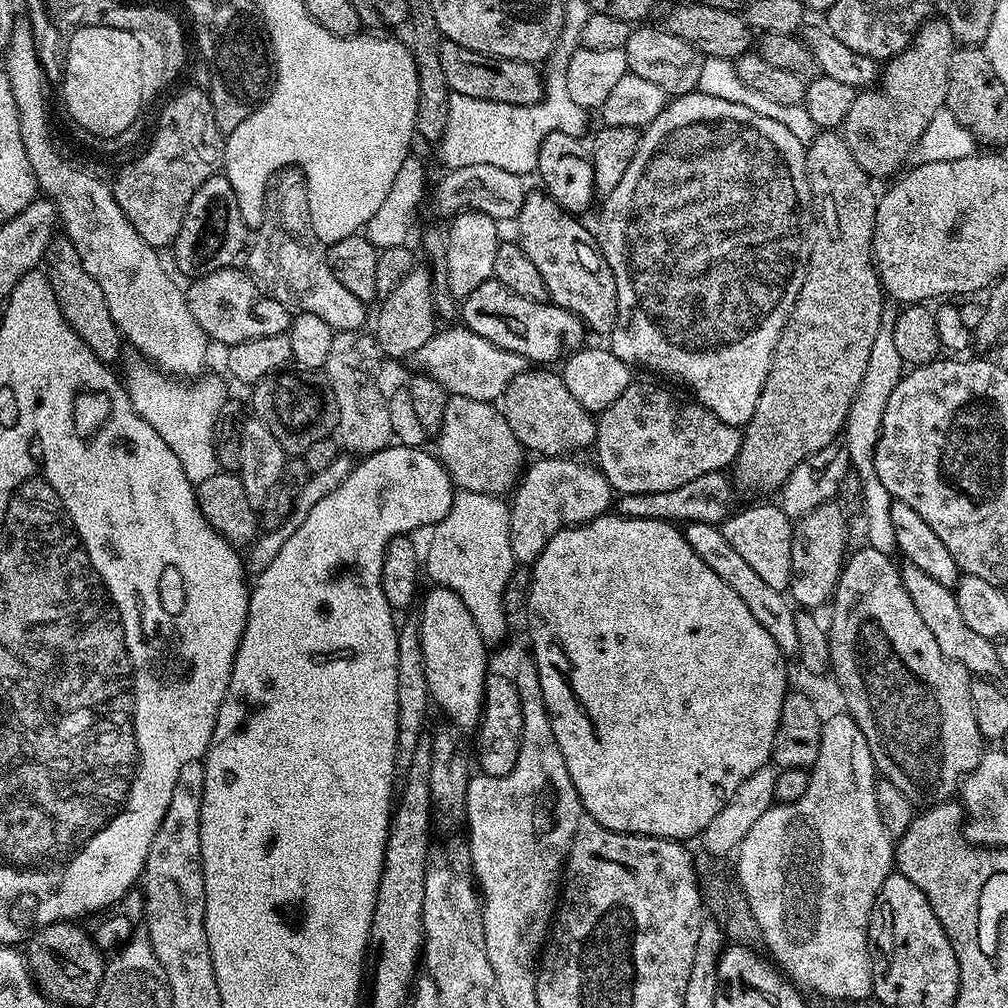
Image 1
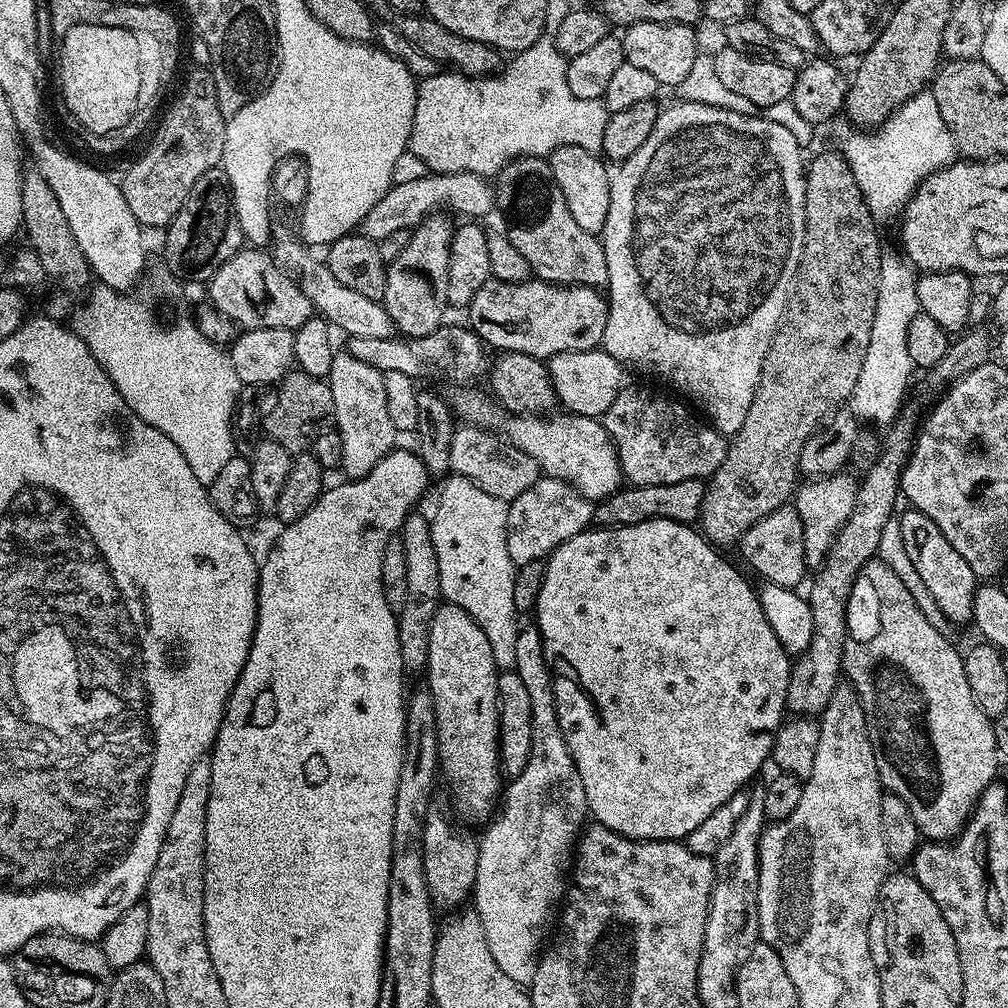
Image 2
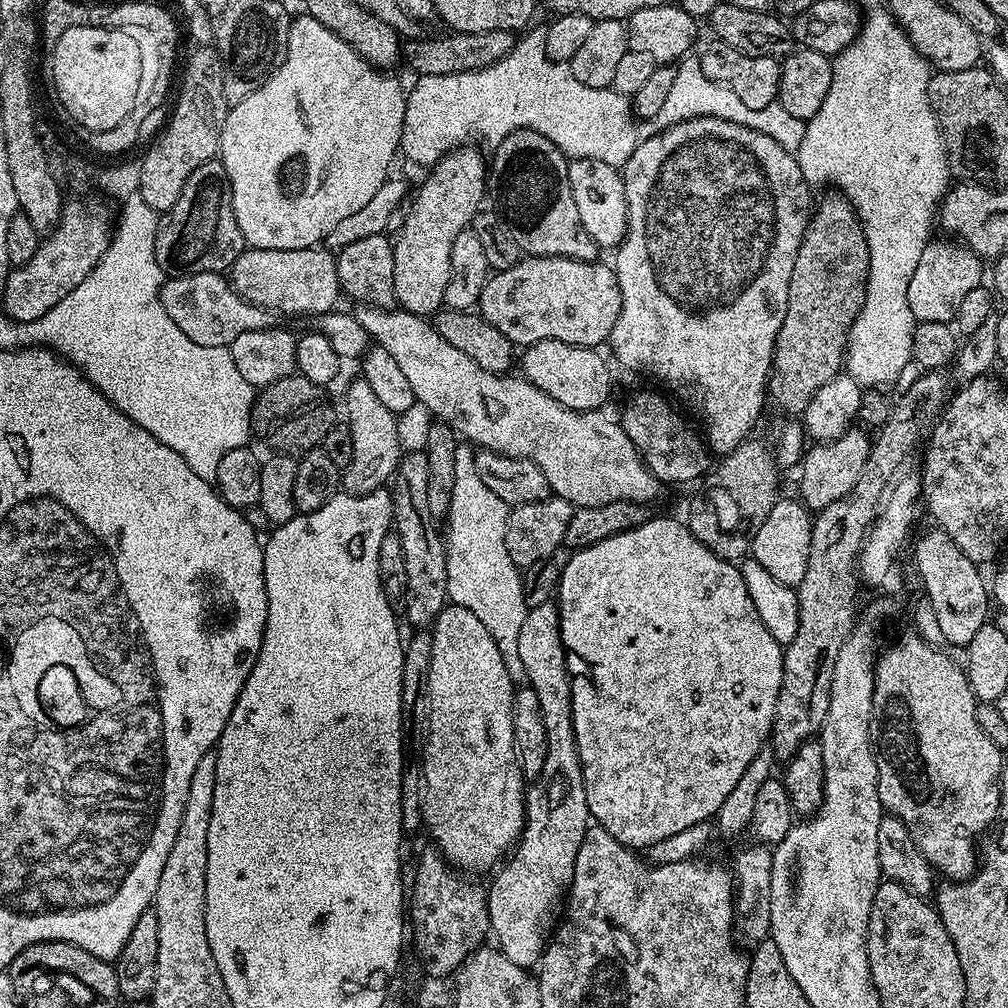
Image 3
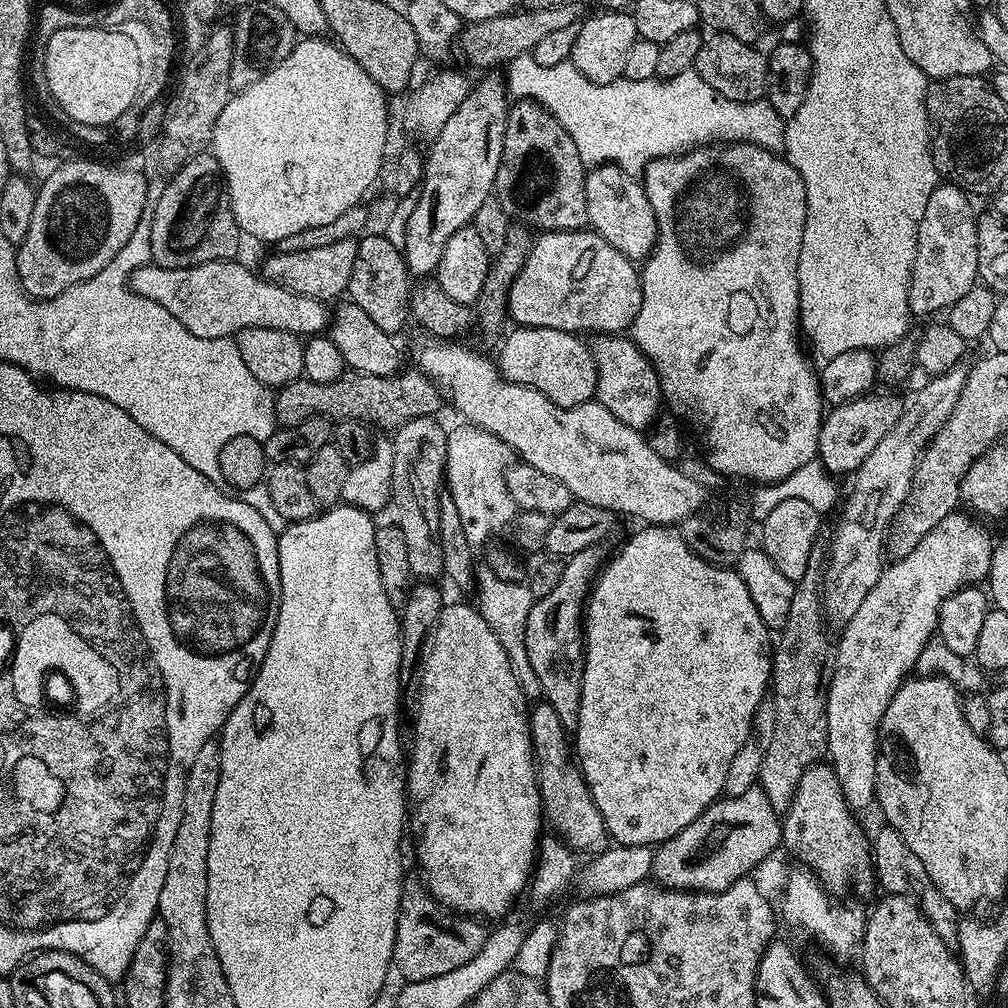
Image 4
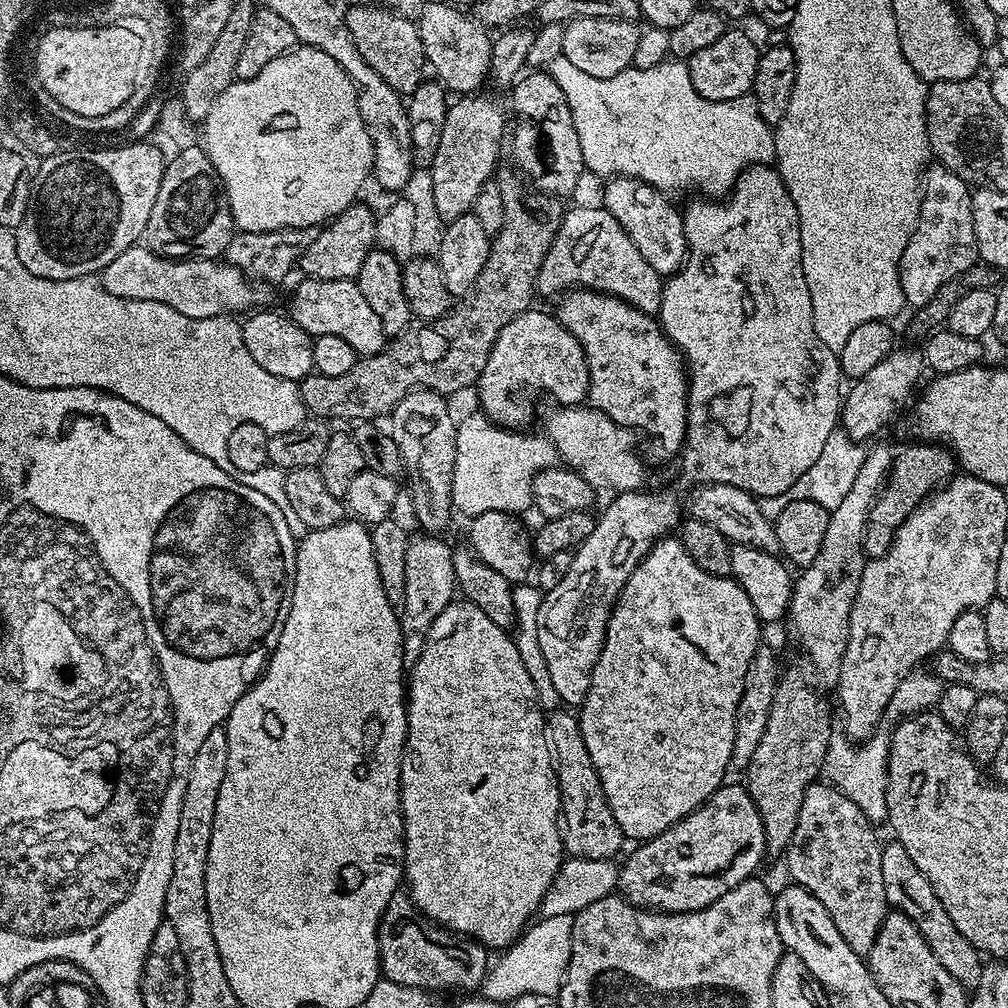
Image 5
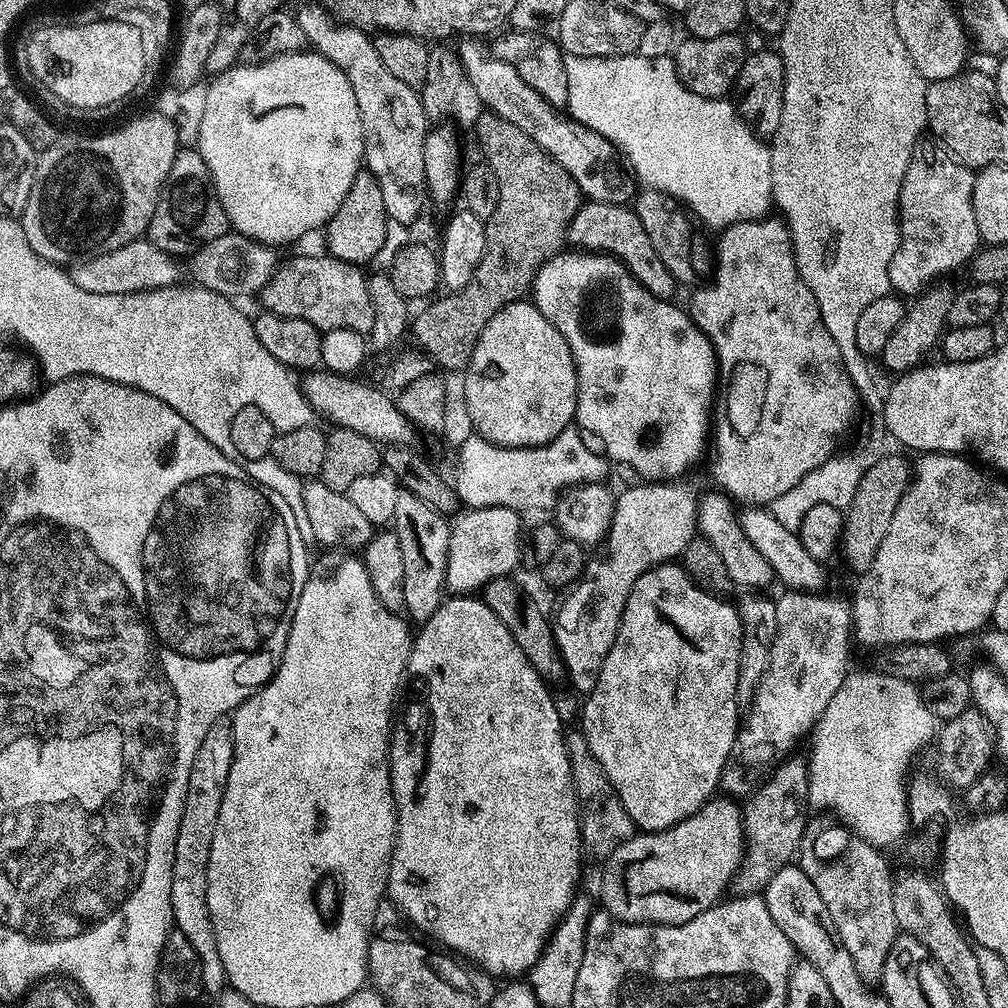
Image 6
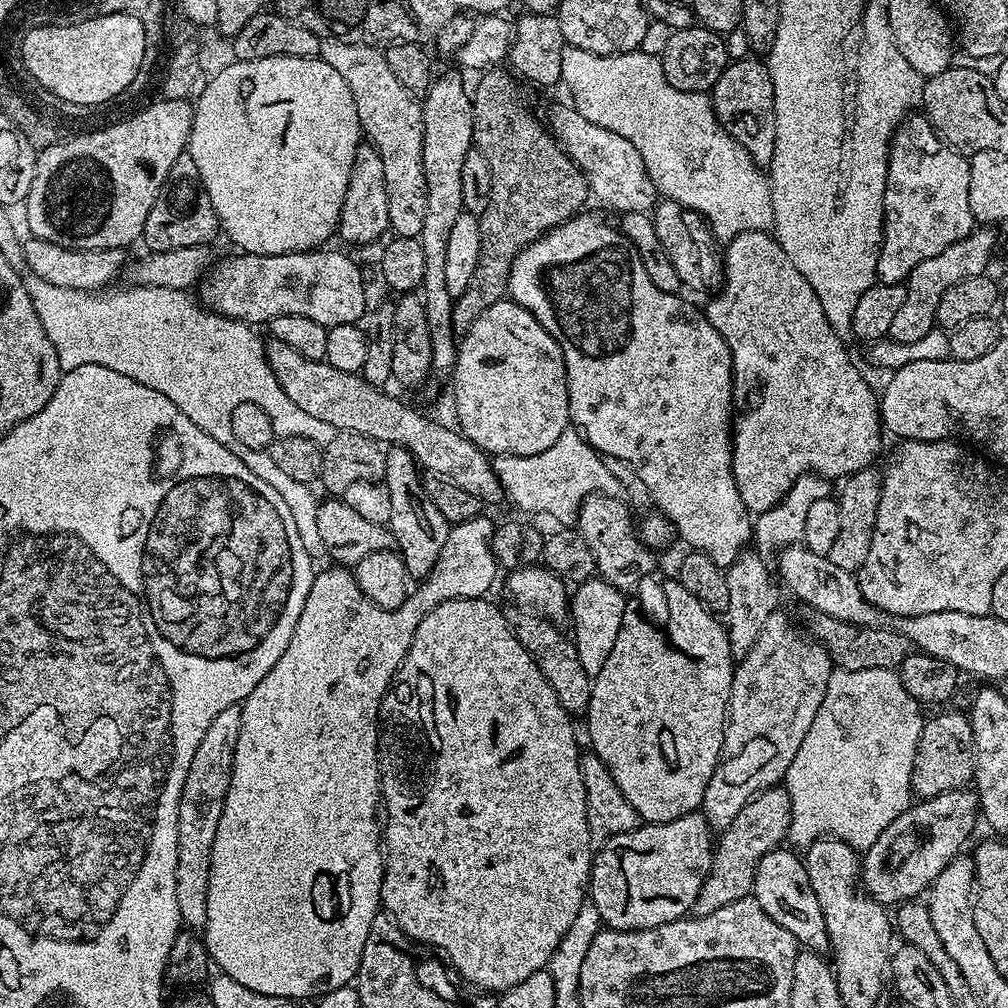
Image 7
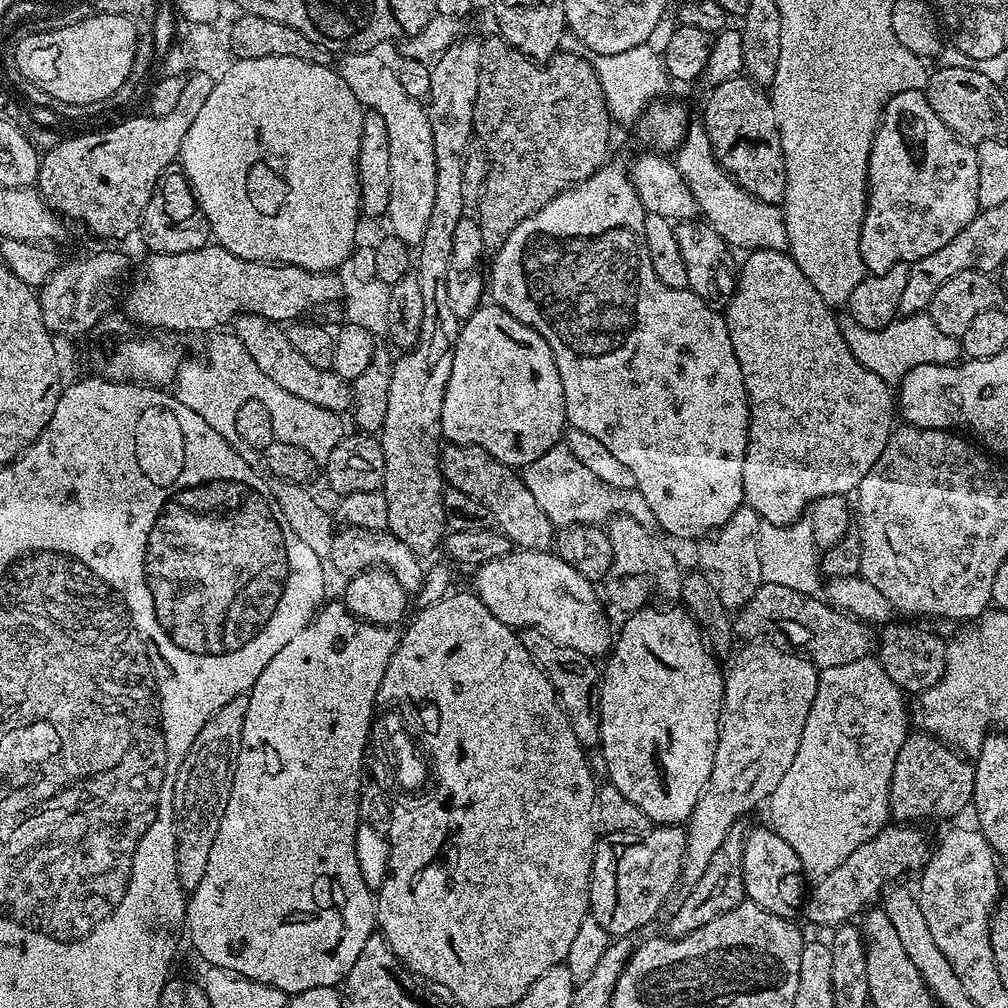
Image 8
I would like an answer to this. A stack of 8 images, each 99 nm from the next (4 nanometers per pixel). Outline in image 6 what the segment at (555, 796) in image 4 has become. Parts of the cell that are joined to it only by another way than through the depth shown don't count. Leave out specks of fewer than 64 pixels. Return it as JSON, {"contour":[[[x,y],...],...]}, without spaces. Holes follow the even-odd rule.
{"contour":[[[572,730],[567,733],[564,745],[568,751],[572,789],[576,795],[576,807],[580,818],[580,842],[585,857],[593,856],[596,862],[603,862],[624,840],[629,840],[637,831],[637,826],[626,814],[610,778],[602,770],[598,758],[590,754],[583,731]],[[576,731],[576,732],[572,732]]]}

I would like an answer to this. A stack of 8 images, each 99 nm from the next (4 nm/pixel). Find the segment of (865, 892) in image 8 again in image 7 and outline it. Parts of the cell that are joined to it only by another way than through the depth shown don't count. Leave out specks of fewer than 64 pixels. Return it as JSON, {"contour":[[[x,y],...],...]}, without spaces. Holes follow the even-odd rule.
{"contour":[[[968,788],[950,790],[946,794],[929,796],[913,803],[898,818],[894,818],[894,822],[890,822],[886,830],[882,830],[878,842],[874,842],[874,846],[870,846],[863,853],[862,887],[864,891],[885,906],[899,906],[905,902],[915,901],[919,897],[916,895],[919,892],[927,893],[938,878],[938,874],[946,870],[946,866],[955,856],[961,855],[963,848],[960,847],[971,838],[972,831],[976,828],[976,820],[978,824],[981,816],[980,797]]]}

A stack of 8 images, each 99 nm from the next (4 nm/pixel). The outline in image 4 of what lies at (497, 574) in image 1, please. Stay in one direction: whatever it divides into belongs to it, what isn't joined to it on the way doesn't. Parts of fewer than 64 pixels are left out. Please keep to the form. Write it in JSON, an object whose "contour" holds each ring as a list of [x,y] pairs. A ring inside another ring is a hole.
{"contour":[[[461,423],[461,428],[448,432],[446,446],[446,490],[458,506],[462,518],[462,530],[466,530],[466,542],[480,546],[495,532],[505,531],[517,514],[514,498],[506,490],[504,471],[512,467],[514,453],[494,434],[482,430],[476,424]],[[484,566],[474,576],[474,593],[476,592],[475,607],[486,618],[490,630],[502,642],[502,650],[510,658],[510,666],[514,670],[514,678],[518,678],[518,686],[522,686],[524,695],[529,701],[536,702],[542,697],[542,686],[538,682],[538,673],[534,665],[530,663],[530,657],[526,654],[526,618],[530,618],[530,610],[533,606],[533,598],[527,583],[515,580],[503,580],[492,572],[492,569]]]}

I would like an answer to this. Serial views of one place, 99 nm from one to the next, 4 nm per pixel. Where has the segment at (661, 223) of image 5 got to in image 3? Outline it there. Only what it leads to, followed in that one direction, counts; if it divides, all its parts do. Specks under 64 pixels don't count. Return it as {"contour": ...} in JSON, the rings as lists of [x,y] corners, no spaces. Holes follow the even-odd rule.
{"contour":[[[594,158],[569,159],[568,177],[570,194],[574,198],[574,206],[578,206],[578,218],[582,218],[586,234],[590,234],[597,249],[619,248],[628,234],[628,207],[621,169],[606,162],[598,162]]]}

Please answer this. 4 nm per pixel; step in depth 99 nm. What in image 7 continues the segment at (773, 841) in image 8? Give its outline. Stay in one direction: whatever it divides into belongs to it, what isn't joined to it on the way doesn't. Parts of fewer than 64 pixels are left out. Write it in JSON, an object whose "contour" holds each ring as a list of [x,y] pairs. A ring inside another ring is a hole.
{"contour":[[[781,846],[767,852],[762,862],[758,862],[751,895],[756,897],[758,906],[762,906],[762,910],[766,910],[766,914],[770,914],[770,918],[782,926],[782,930],[790,930],[790,934],[794,934],[797,945],[809,952],[827,953],[828,932],[824,928],[822,906],[818,906],[818,898],[814,894],[814,886],[810,886],[803,859],[795,851],[787,852],[786,849]]]}

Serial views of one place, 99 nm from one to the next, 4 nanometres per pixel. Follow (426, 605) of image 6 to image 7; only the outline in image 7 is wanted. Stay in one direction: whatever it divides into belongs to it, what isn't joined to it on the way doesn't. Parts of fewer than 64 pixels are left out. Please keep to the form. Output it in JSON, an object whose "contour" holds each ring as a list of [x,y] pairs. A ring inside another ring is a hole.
{"contour":[[[392,446],[387,449],[382,482],[390,490],[390,518],[387,525],[392,529],[392,537],[396,540],[400,557],[406,562],[409,577],[428,576],[430,570],[434,570],[434,562],[438,562],[442,554],[442,546],[446,546],[449,522],[442,518],[442,510],[438,510],[438,506],[434,506],[434,502],[428,497],[421,469],[407,448]]]}

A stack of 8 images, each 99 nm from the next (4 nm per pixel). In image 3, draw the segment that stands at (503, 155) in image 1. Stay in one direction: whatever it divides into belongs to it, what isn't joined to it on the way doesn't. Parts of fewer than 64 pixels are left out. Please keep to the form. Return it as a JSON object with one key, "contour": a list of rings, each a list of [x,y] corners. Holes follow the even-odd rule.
{"contour":[[[529,27],[521,35],[525,36],[520,36],[515,41],[512,52],[484,69],[419,77],[417,84],[407,89],[404,101],[399,147],[403,159],[431,166],[437,164],[440,157],[453,148],[468,146],[473,142],[480,142],[476,141],[480,139],[484,139],[489,146],[495,146],[516,129],[529,128],[550,138],[550,142],[554,142],[554,146],[558,146],[558,150],[562,150],[571,159],[594,158],[598,162],[623,169],[642,139],[642,133],[636,129],[637,121],[634,119],[634,108],[629,97],[623,96],[611,86],[582,86],[582,82],[574,78],[567,63],[556,64],[546,54],[546,27],[536,27]]]}

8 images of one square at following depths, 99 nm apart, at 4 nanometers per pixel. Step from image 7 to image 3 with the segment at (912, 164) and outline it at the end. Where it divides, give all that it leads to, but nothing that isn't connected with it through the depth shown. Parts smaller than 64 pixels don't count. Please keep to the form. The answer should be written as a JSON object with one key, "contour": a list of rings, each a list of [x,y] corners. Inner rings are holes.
{"contour":[[[929,239],[926,250],[922,250],[918,270],[914,270],[914,278],[910,278],[910,290],[906,290],[910,310],[916,321],[921,324],[926,322],[946,324],[955,321],[958,306],[962,306],[962,298],[966,298],[970,290],[981,287],[982,284],[980,280],[981,257],[955,239],[936,239]]]}

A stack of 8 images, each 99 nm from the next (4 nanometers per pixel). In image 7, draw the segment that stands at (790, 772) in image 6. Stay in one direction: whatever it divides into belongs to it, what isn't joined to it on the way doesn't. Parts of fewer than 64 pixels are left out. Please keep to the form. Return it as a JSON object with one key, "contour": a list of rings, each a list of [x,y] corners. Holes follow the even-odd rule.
{"contour":[[[777,786],[759,792],[742,810],[729,828],[724,829],[714,848],[712,869],[692,907],[692,916],[714,914],[730,902],[738,902],[749,895],[754,886],[758,862],[767,852],[773,852],[788,840],[788,827],[792,821],[792,802],[787,787]]]}

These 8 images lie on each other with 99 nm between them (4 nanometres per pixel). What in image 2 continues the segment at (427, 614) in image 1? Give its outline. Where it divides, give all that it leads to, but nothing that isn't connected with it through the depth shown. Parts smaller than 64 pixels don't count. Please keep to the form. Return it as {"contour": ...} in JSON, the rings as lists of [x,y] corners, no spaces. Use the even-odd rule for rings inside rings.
{"contour":[[[444,602],[430,622],[430,650],[426,669],[426,687],[432,693],[436,707],[436,729],[438,730],[438,750],[440,751],[439,771],[448,779],[452,800],[456,808],[465,816],[463,819],[487,821],[493,815],[502,796],[502,773],[500,771],[500,723],[498,722],[498,669],[490,642],[486,634],[458,606]]]}

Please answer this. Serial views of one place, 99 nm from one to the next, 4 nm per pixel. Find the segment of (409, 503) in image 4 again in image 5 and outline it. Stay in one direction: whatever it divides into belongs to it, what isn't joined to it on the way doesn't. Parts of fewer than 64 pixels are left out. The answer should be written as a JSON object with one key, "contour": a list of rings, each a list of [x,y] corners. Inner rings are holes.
{"contour":[[[413,390],[407,392],[387,417],[387,431],[404,463],[408,476],[408,492],[412,495],[412,512],[428,534],[443,533],[448,519],[454,516],[452,479],[456,453],[456,424],[448,413],[449,401],[436,392]]]}

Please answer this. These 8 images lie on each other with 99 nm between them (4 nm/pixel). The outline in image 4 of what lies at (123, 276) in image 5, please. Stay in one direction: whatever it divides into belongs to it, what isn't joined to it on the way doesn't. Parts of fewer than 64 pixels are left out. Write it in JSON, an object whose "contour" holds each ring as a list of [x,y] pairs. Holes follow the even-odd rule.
{"contour":[[[233,258],[230,260],[211,260],[205,264],[199,264],[198,266],[190,266],[189,268],[163,268],[158,266],[154,262],[151,264],[144,264],[141,268],[136,268],[132,272],[131,286],[132,291],[137,292],[142,298],[150,298],[150,302],[158,302],[158,306],[162,306],[162,310],[166,310],[170,315],[172,315],[182,327],[184,327],[187,332],[194,334],[198,338],[222,338],[223,336],[232,338],[235,337],[242,330],[247,328],[265,328],[266,330],[286,330],[290,334],[299,336],[301,338],[307,338],[309,336],[321,335],[329,327],[330,324],[330,308],[327,303],[323,300],[315,300],[310,298],[306,294],[298,294],[296,292],[291,292],[286,290],[282,286],[277,284],[272,284],[269,280],[265,280],[263,275],[259,271],[251,272],[244,264],[239,264],[239,259]]]}

